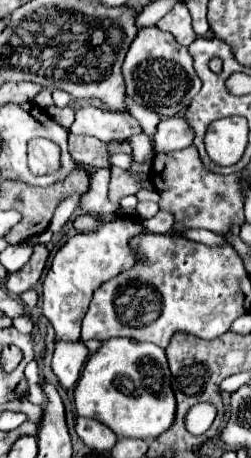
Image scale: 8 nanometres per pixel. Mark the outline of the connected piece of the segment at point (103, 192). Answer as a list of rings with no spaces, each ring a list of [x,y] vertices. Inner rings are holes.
[[[97,169],[93,173],[93,181],[91,181],[91,189],[89,193],[83,197],[83,201],[79,203],[79,207],[87,213],[99,213],[101,217],[103,215],[111,215],[115,213],[119,207],[113,205],[109,199],[107,199],[107,187],[109,187],[109,177],[111,177],[111,171],[109,169]]]

